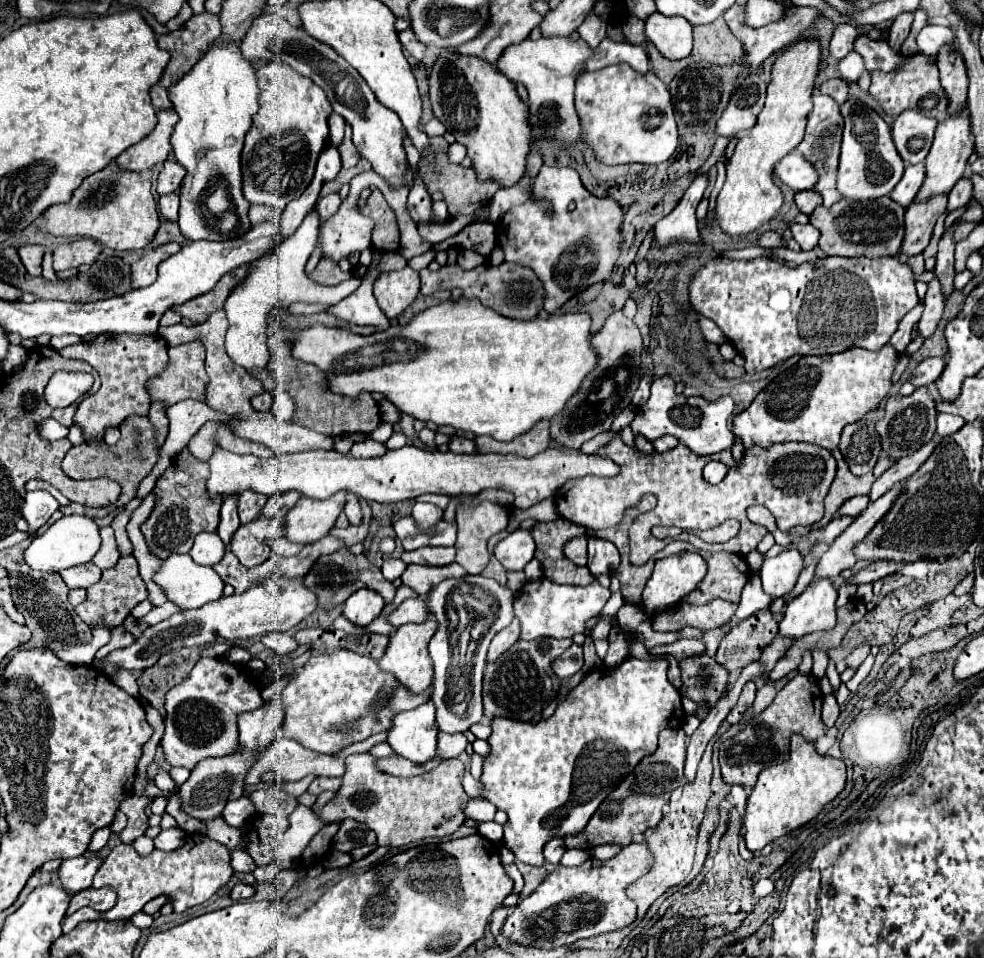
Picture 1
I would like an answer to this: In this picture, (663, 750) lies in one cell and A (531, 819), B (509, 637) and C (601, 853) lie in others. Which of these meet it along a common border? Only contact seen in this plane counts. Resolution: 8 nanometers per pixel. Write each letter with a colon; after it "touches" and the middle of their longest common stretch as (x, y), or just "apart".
A: touches (623, 780)
B: apart
C: touches (605, 844)

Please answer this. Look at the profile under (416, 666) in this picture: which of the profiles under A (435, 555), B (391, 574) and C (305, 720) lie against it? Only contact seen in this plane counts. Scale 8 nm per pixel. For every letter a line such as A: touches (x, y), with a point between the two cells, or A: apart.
A: apart
B: apart
C: touches (399, 682)

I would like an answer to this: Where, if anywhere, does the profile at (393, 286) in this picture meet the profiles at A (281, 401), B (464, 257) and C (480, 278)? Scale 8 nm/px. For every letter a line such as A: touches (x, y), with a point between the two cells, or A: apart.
A: apart
B: apart
C: touches (419, 282)

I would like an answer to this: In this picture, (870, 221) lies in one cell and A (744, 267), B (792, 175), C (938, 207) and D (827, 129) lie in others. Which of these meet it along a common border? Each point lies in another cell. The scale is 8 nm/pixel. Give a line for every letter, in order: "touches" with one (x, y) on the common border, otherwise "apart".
A: touches (860, 256)
B: apart
C: touches (903, 232)
D: touches (832, 205)

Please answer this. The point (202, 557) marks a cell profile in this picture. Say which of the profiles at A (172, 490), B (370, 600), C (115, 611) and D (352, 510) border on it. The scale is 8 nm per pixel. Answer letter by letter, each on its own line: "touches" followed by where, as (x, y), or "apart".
A: touches (196, 535)
B: apart
C: apart
D: apart

